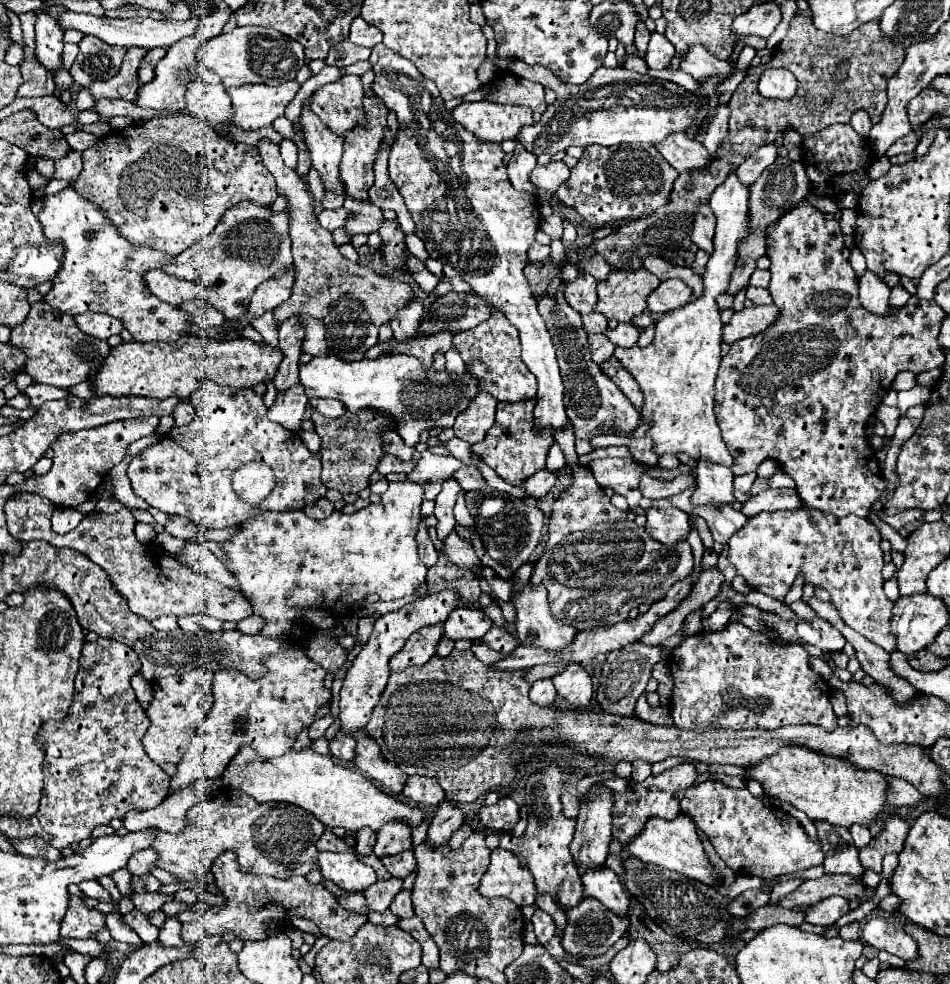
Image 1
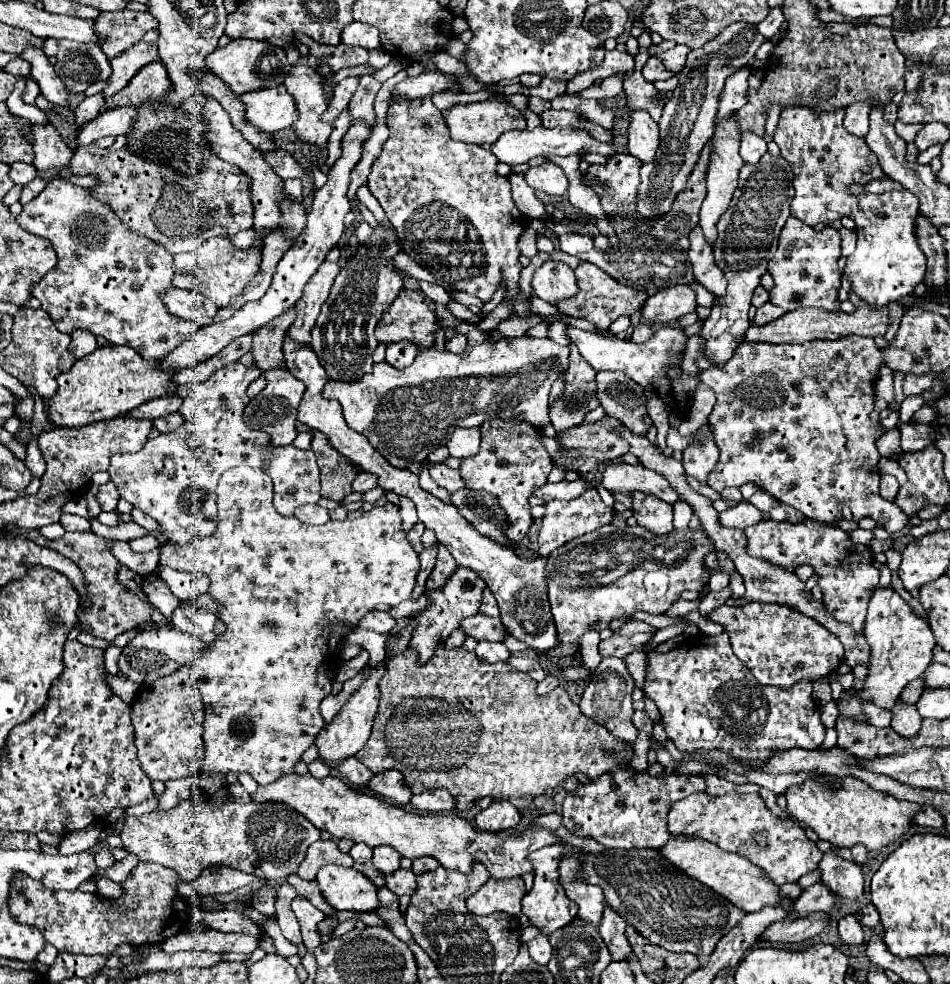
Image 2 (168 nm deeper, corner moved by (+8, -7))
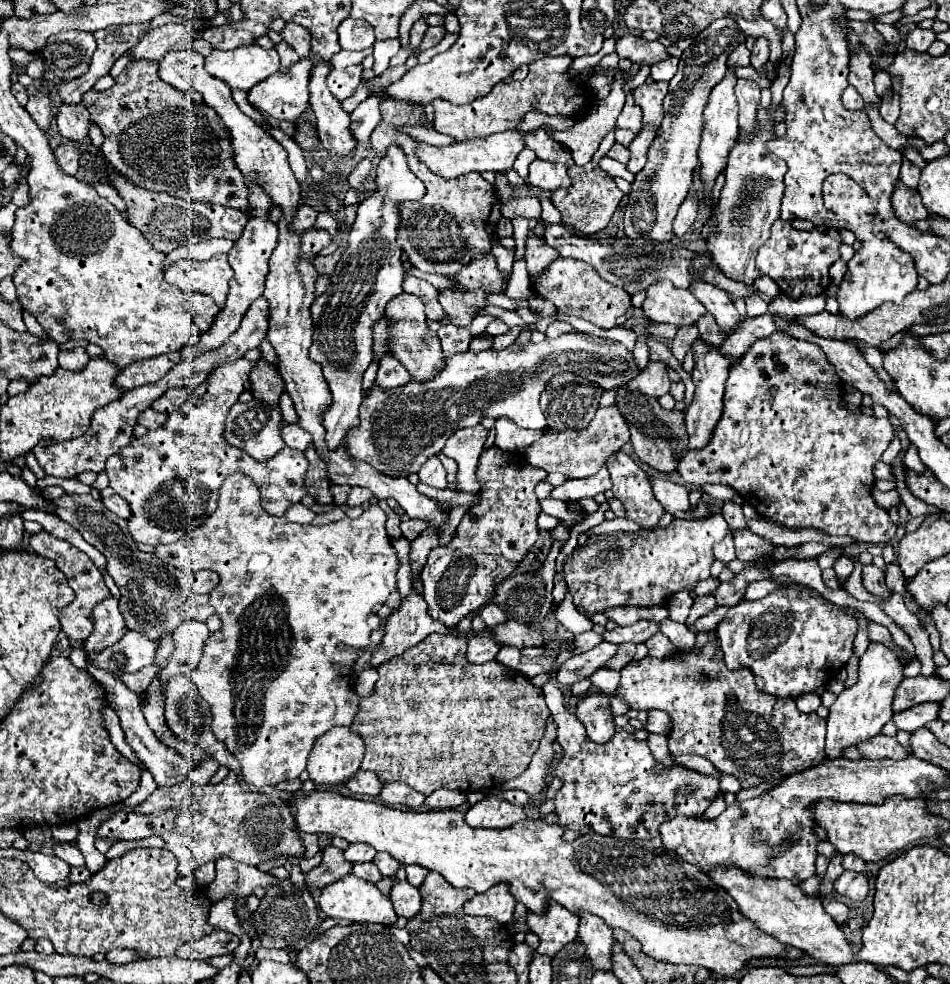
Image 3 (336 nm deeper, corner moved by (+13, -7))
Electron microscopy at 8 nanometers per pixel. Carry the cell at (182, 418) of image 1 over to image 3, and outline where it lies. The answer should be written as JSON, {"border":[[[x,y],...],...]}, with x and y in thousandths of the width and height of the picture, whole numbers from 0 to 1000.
{"border":[[[159,414],[153,416],[153,418],[146,422],[146,432],[155,434],[155,436],[165,436],[165,434],[169,434],[174,428],[176,428],[176,422],[174,422],[174,420],[167,420],[167,418],[161,418]]]}

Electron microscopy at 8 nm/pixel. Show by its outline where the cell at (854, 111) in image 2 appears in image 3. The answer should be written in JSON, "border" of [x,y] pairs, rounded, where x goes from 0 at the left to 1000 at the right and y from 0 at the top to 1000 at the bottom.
{"border":[[[894,86],[889,92],[887,92],[887,107],[892,111],[908,111],[911,109],[911,103],[906,101],[906,97],[900,92],[898,86]]]}

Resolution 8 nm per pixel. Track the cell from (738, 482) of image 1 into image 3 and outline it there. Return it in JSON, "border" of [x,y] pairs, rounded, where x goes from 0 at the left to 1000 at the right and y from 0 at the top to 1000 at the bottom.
{"border":[[[763,511],[761,513],[761,523],[763,523],[763,529],[767,532],[767,536],[772,536],[772,542],[774,540],[782,540],[786,529],[782,525],[782,519],[780,519],[780,513],[774,513],[774,511]]]}

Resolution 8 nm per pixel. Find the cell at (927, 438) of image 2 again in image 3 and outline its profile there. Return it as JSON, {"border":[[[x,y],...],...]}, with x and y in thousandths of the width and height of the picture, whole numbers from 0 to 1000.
{"border":[[[959,452],[957,454],[957,458],[953,460],[953,475],[955,477],[959,477],[959,479],[967,479],[967,481],[972,481],[976,475],[969,471],[969,466],[967,466],[967,462],[965,462],[965,456]]]}

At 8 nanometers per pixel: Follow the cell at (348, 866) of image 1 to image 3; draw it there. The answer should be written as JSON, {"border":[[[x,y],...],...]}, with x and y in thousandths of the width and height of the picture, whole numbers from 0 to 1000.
{"border":[[[363,889],[361,893],[344,899],[338,905],[336,912],[336,922],[340,928],[344,928],[351,934],[363,934],[369,938],[401,938],[401,940],[414,940],[418,936],[418,930],[414,926],[412,914],[407,910],[403,910],[393,897],[369,889]]]}

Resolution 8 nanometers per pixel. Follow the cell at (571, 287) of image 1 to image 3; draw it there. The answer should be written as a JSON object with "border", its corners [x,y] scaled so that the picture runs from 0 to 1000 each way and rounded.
{"border":[[[557,235],[555,237],[555,245],[553,245],[553,257],[555,257],[555,275],[557,277],[569,277],[580,265],[586,263],[586,255],[582,255],[582,251],[578,251],[569,239],[565,239],[565,235]]]}

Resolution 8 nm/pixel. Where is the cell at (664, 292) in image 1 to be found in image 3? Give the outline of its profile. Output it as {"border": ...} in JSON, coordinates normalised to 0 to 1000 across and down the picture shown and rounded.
{"border":[[[700,284],[681,292],[681,304],[675,314],[683,326],[706,330],[732,330],[734,324],[744,318],[725,294],[713,294]]]}

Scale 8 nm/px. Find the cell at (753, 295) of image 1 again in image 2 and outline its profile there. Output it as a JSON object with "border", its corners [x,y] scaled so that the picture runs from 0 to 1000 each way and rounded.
{"border":[[[804,308],[802,312],[798,312],[798,316],[796,316],[796,320],[794,320],[792,326],[794,326],[796,330],[804,330],[804,328],[808,328],[808,326],[821,322],[821,320],[825,320],[825,314],[817,312],[817,310],[813,310],[813,308]]]}

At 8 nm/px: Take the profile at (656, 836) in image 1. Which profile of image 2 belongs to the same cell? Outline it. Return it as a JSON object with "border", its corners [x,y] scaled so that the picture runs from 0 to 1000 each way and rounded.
{"border":[[[709,849],[693,865],[697,865],[697,871],[701,871],[701,875],[709,877],[709,881],[720,885],[728,893],[743,897],[743,901],[747,901],[749,905],[756,905],[756,910],[768,914],[768,918],[773,918],[781,926],[798,926],[804,920],[817,920],[817,918],[825,918],[827,924],[834,926],[834,916],[823,914],[819,910],[819,901],[798,881],[794,881],[787,873],[783,873],[779,869],[760,865],[752,857],[745,857],[745,855],[733,853],[733,851],[724,851],[724,849]]]}

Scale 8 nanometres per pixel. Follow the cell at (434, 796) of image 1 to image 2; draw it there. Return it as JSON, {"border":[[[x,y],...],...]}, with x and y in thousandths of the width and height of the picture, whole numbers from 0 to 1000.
{"border":[[[469,802],[448,804],[434,808],[432,818],[440,824],[457,824],[457,826],[472,826],[478,822],[478,810]]]}

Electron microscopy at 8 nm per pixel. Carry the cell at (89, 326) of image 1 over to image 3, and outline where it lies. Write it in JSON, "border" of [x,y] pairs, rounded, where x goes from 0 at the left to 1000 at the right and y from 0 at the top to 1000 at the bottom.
{"border":[[[87,353],[75,355],[75,357],[64,357],[62,359],[62,373],[71,377],[85,377],[94,369],[94,361]]]}

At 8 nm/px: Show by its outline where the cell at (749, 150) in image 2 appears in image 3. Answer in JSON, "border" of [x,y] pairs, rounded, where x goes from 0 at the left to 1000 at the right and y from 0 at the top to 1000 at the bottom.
{"border":[[[778,80],[774,86],[774,95],[776,95],[776,103],[778,103],[778,131],[780,131],[778,143],[788,143],[793,139],[793,131],[797,125],[795,113],[799,107],[801,90],[795,82]]]}

